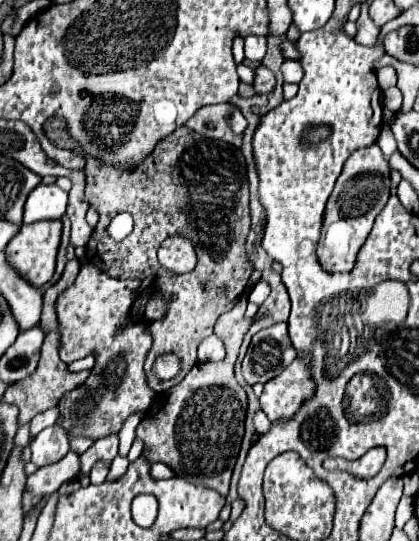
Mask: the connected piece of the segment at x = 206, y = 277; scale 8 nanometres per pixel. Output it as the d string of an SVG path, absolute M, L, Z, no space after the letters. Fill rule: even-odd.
M179 127L175 133L165 137L145 159L145 163L139 165L133 173L101 165L93 157L89 157L89 167L83 171L85 201L99 213L99 223L87 243L87 261L97 263L101 271L115 279L143 281L145 277L153 277L155 291L161 291L167 305L167 313L159 325L139 317L139 321L145 323L145 329L153 335L153 347L145 359L147 383L153 391L163 393L177 385L183 375L197 363L197 345L201 339L213 333L213 325L219 315L237 303L249 275L253 273L253 265L245 253L245 237L251 223L245 159L237 147L225 141L215 141L187 127ZM121 211L135 213L135 227L125 241L117 243L107 237L107 225L109 219ZM171 235L181 235L193 241L195 253L199 257L193 271L183 275L169 275L161 269L157 251L159 245ZM223 285L227 285L229 291L227 295L219 297ZM173 295L177 295L177 299L173 299L169 305L169 297ZM163 353L175 353L181 361L181 371L177 377L161 383L151 373L151 365L155 357Z

